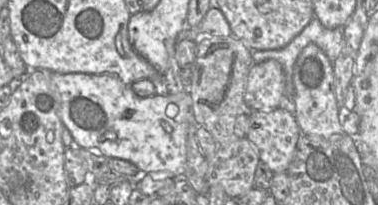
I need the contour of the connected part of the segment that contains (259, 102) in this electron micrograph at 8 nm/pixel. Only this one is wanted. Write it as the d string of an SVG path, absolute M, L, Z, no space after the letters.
M273 59L250 69L244 99L252 110L270 112L285 104L286 78L280 63Z

